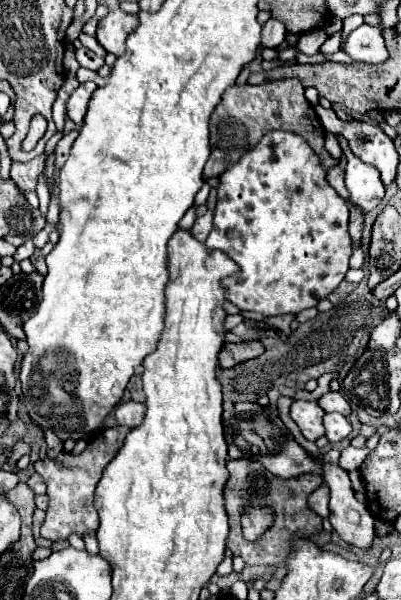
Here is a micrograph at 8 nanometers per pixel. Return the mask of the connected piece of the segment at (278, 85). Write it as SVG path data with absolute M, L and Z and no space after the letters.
M295 78L273 80L273 82L259 84L259 86L251 86L251 84L237 86L235 84L223 94L221 102L217 104L217 108L211 116L211 156L205 164L203 178L209 180L215 176L221 176L223 170L227 170L227 166L239 162L239 158L243 154L253 150L255 144L259 144L259 140L273 130L285 130L285 132L303 136L307 140L307 144L319 156L323 170L329 170L331 166L335 166L339 162L339 160L331 158L329 152L323 148L325 130L315 114L315 108L303 96L303 86L299 80L295 80Z

